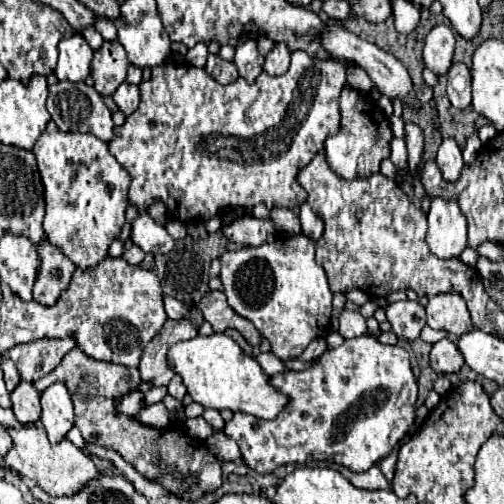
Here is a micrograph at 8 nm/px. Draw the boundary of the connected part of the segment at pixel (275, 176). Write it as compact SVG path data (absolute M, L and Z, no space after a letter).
M302 49L292 51L290 69L284 75L272 77L262 71L252 85L242 77L234 83L220 85L204 69L192 65L174 67L174 63L166 63L152 69L152 79L140 83L140 107L122 127L116 127L116 137L108 143L110 153L132 177L128 201L140 211L156 199L164 201L168 211L184 223L186 219L206 221L228 207L254 207L266 203L270 209L292 209L294 205L302 205L306 201L306 191L298 185L296 173L324 147L324 139L338 131L338 97L344 83L344 63L336 59L318 59Z

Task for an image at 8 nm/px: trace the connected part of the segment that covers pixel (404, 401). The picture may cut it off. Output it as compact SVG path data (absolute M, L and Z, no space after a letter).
M370 335L346 339L340 347L324 351L304 371L278 373L270 377L270 385L288 397L288 405L280 411L276 419L262 421L246 413L234 413L234 417L222 429L226 437L238 443L244 463L258 473L270 473L278 465L286 463L304 465L308 459L332 461L348 467L350 471L362 473L388 457L398 441L406 437L410 425L416 419L414 403L418 399L418 381L412 375L406 349L398 345L382 345Z

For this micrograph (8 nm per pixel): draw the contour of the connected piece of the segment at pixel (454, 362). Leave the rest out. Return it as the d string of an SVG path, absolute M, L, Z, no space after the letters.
M450 337L434 343L430 353L430 365L438 375L458 373L464 365L464 357L458 353L454 341Z

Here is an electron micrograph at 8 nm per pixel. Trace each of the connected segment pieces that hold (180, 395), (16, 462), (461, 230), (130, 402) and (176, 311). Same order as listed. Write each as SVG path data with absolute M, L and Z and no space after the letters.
M178 375L172 377L172 381L170 381L170 385L168 385L168 395L172 395L172 397L178 399L178 401L184 399L184 395L186 395L186 387L182 385L182 379L180 379Z
M40 423L30 425L30 427L22 427L22 429L8 429L8 435L12 437L14 445L12 449L4 455L4 465L12 471L16 471L22 477L28 477L32 481L36 481L36 485L40 485L48 495L70 495L70 493L78 493L78 489L100 475L100 471L96 469L96 465L92 463L92 459L88 455L82 453L82 449L74 447L70 441L60 441L56 445L52 445L48 441L48 435L44 431L44 427Z
M434 197L428 211L426 243L440 259L458 257L466 249L468 223L456 199Z
M132 393L132 395L124 397L124 401L116 407L116 413L134 417L140 409L142 409L142 393Z
M166 297L166 299L164 299L164 305L166 305L166 313L168 313L168 317L174 319L174 321L178 321L178 319L186 319L188 313L190 313L190 309L188 309L182 301L172 299L172 297Z

